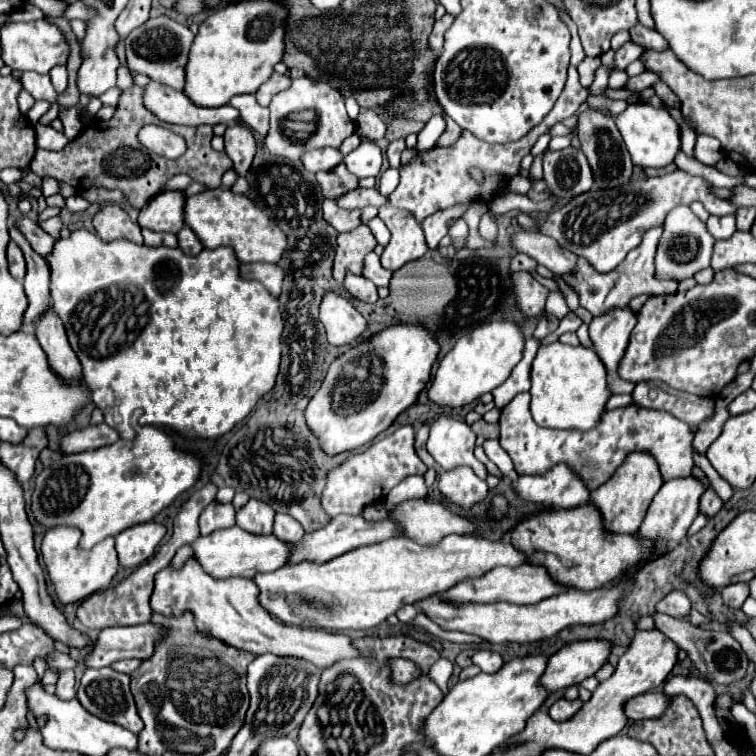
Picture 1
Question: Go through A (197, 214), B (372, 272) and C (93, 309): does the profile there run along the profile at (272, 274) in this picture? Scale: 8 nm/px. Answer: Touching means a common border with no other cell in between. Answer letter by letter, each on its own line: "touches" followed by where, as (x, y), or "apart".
A: touches (260, 261)
B: apart
C: touches (256, 280)

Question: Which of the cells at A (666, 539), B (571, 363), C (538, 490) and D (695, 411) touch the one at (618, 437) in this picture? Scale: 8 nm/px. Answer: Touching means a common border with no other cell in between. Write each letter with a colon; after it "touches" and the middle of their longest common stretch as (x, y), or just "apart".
A: touches (678, 478)
B: touches (558, 428)
C: touches (556, 464)
D: touches (663, 410)

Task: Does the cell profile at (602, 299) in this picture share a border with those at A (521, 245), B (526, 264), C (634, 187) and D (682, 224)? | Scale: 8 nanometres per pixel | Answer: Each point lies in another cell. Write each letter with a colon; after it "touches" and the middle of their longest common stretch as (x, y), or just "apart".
A: touches (574, 268)
B: apart
C: touches (623, 259)
D: touches (654, 264)

